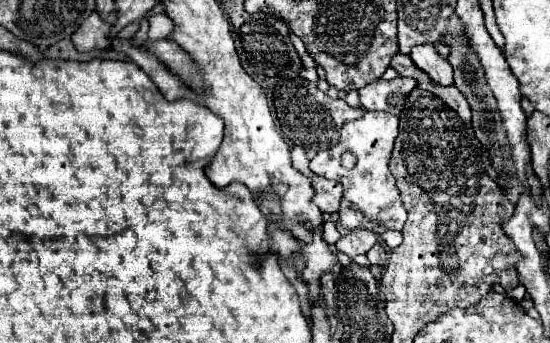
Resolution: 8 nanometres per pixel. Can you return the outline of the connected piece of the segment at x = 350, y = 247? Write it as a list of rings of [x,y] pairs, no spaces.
[[[350,231],[348,235],[340,237],[336,241],[336,249],[354,257],[354,255],[360,255],[360,253],[366,253],[374,243],[378,241],[378,235],[374,231]]]

